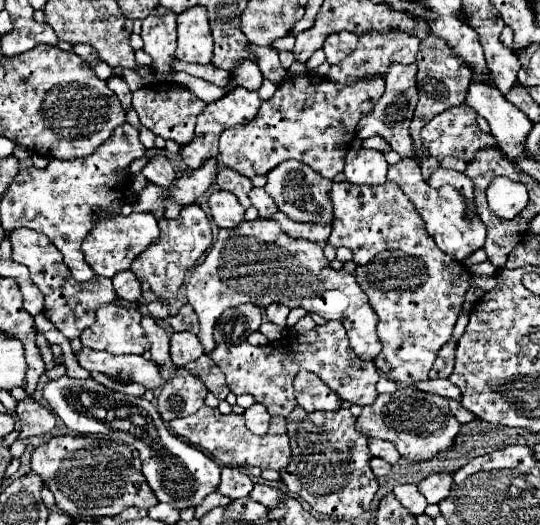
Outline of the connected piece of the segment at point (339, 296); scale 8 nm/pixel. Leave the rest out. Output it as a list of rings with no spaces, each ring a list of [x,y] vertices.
[[[273,219],[243,221],[233,229],[219,229],[217,241],[209,249],[205,261],[187,281],[187,301],[199,317],[197,339],[203,345],[205,355],[211,355],[217,345],[213,339],[215,321],[225,309],[239,303],[253,303],[257,307],[281,303],[290,309],[303,307],[325,319],[339,319],[345,325],[349,343],[359,359],[373,361],[381,351],[375,329],[377,315],[363,289],[357,287],[355,275],[333,271],[317,243],[287,237]]]

